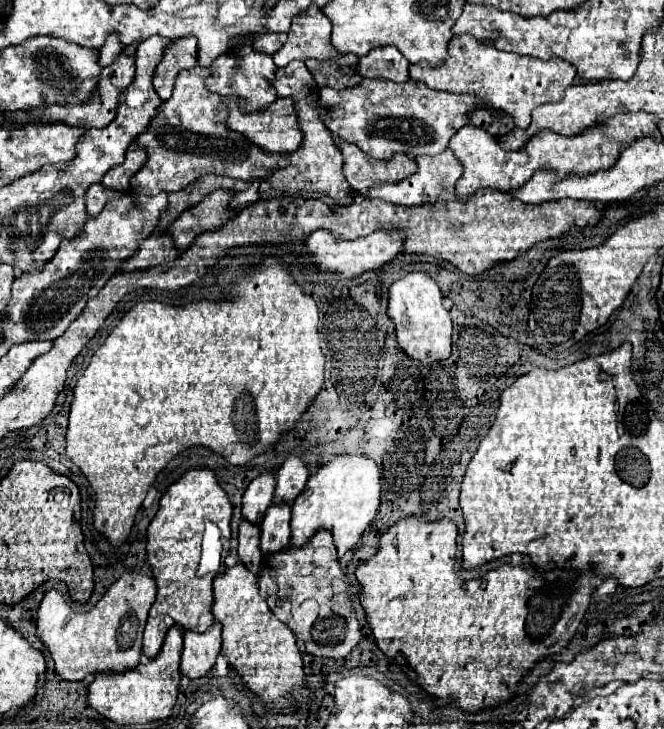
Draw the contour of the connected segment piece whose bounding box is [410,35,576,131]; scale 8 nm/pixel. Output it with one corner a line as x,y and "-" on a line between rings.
472,35
452,37
448,45
448,59
440,67
410,65
410,79
426,83
430,89
458,93
458,95
476,95
478,99
488,101
488,105
496,111
508,113
516,129
528,129
530,113
540,103
558,101
564,97
564,91
574,83
576,67
564,59
534,59
522,57
516,53
498,51
494,47
486,47
478,43

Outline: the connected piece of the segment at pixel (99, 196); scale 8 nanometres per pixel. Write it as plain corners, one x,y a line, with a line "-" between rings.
100,183
90,185
88,191
86,191
86,211
88,211
88,215
96,217
96,213
100,213
100,209
104,207
104,203
106,203
108,199
116,197
116,195
120,195
120,193
116,193
116,191
106,191

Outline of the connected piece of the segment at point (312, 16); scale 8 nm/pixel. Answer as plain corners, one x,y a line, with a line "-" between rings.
310,7
304,15
296,15
292,19
292,27
288,31
288,41
274,53
276,67
284,67
294,59
332,59
338,51
330,43
330,27
328,17

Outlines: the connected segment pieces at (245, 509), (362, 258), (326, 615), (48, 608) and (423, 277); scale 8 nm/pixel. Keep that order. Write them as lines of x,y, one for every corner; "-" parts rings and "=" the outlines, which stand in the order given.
264,471
250,481
242,499
242,515
246,519
250,519
252,523
260,523
260,517
264,517
264,509
268,509
268,503
272,503
274,485
276,483
272,471
=
316,229
306,239
306,249
308,249
308,253
314,255
314,263
318,263
318,267
322,271
336,271
346,279
356,277
362,271
382,267
386,261
390,261
402,249
402,245
404,245
404,233
400,233
398,229
392,229
392,231
376,229
374,233
370,233
366,237
358,237
358,239
350,239
350,241
344,237
334,237
326,229
=
318,529
302,547
290,543
286,549
266,555
260,567
260,591
268,607
280,611
282,619
294,631
302,653
342,659
364,639
352,607
352,585
328,529
=
130,569
122,573
122,577
116,579
106,589
104,597
86,613
78,613
76,609
72,609
72,605
68,605
66,591
56,591
56,589
46,591
38,607
38,637
44,641
44,645
52,653
56,663
56,673
68,681
82,681
90,673
134,669
142,657
142,633
144,633
146,617
154,603
154,597
156,597
156,581
152,577
152,571
144,573
140,569
=
424,271
406,273
404,277
392,283
388,291
388,315
396,323
398,345
410,357
422,361
424,365
430,365
450,355
450,335
452,335
450,311
444,305
444,297
438,283
428,273

